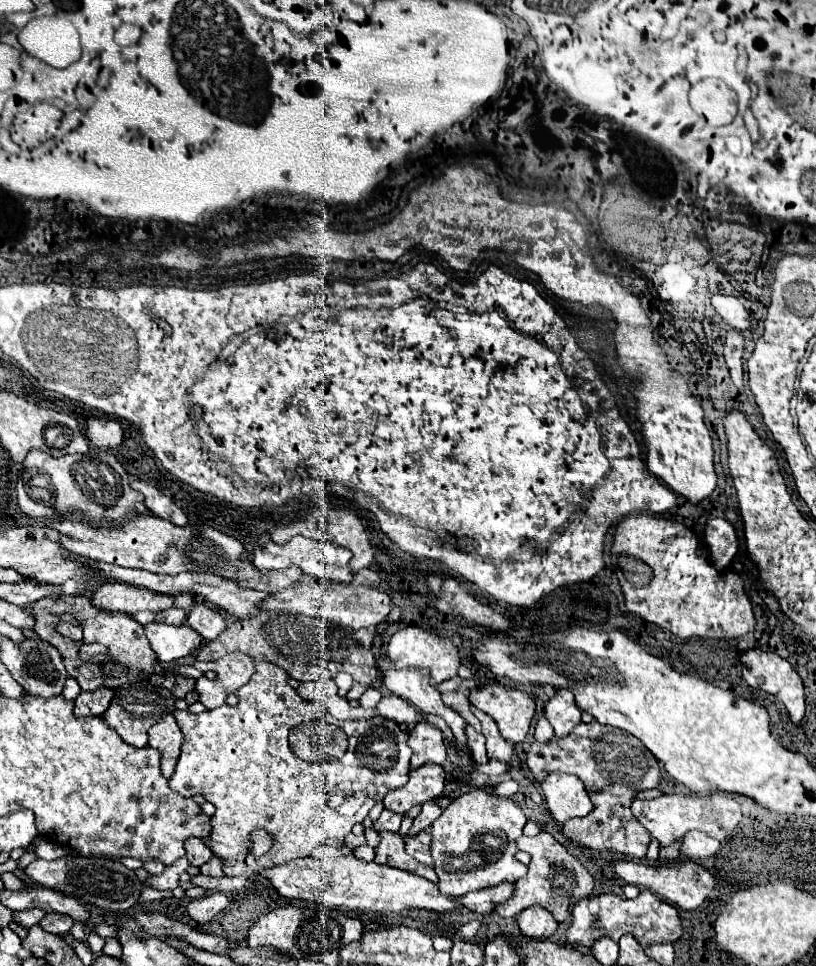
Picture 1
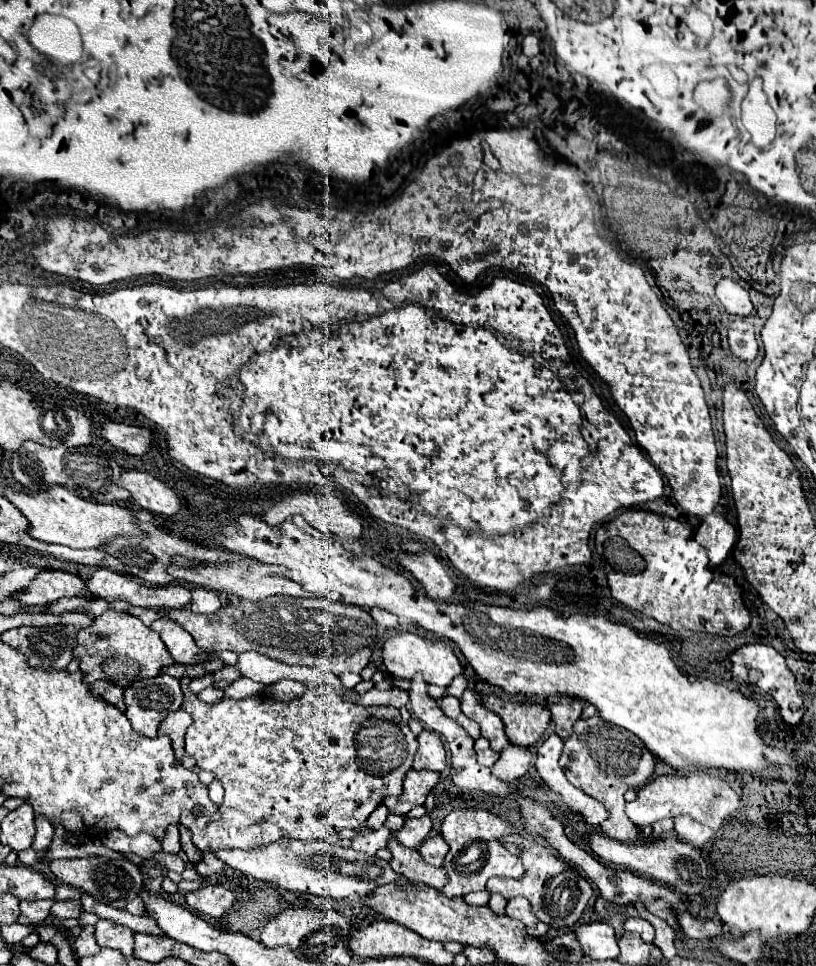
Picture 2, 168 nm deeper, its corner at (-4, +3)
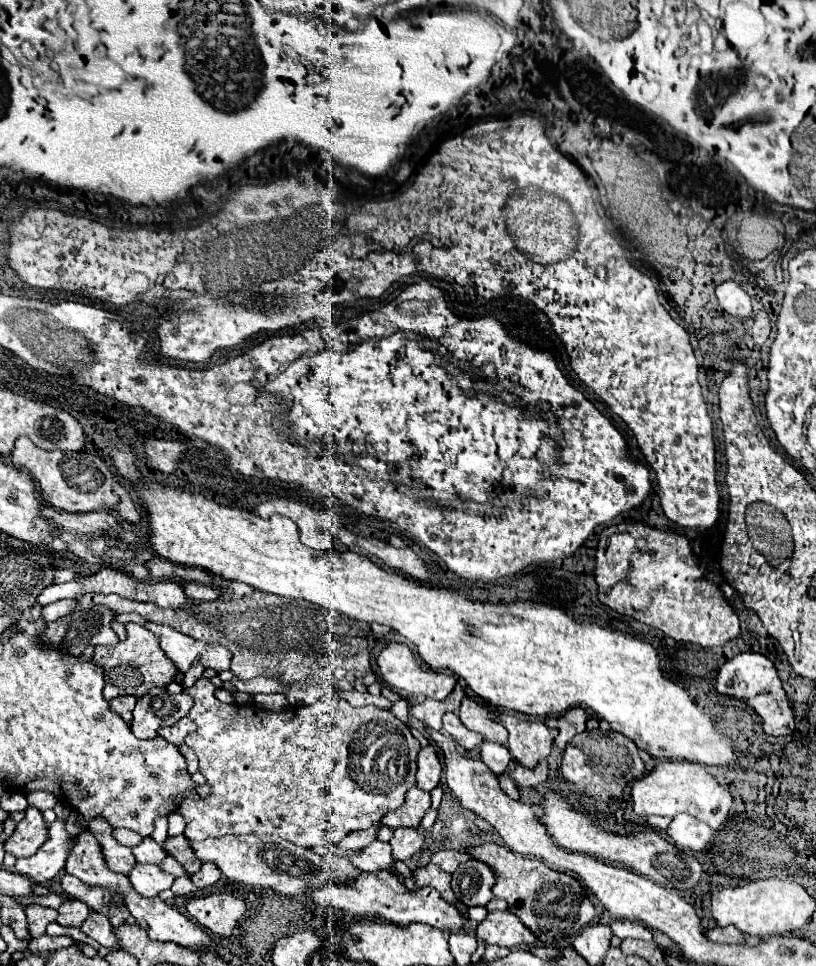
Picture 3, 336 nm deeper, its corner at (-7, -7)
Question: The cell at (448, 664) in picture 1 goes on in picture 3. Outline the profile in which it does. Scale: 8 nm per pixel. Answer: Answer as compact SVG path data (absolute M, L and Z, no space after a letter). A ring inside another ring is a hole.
M388 644L378 656L378 670L388 686L402 690L408 696L426 696L432 700L444 700L456 680L444 672L430 672L422 668L416 656L404 644Z

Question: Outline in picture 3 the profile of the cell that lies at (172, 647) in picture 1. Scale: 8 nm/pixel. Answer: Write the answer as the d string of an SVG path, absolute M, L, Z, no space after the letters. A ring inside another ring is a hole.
M146 622L146 628L160 640L160 648L182 672L188 672L194 662L200 662L204 668L214 668L216 672L230 668L232 654L220 644L194 640L186 634L172 630L170 626L160 626L154 622Z

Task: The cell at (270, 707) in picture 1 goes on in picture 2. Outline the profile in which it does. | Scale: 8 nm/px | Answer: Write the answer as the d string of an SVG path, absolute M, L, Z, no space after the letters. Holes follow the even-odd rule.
M191 678L181 680L185 692L183 710L193 718L185 734L185 752L197 760L199 768L213 772L225 788L225 800L214 819L195 816L189 810L181 814L180 824L191 830L193 842L201 852L215 852L221 848L255 850L281 838L305 842L325 840L343 828L357 830L385 796L401 794L403 778L411 770L417 750L417 736L409 730L407 722L401 720L397 708L347 704L339 696L325 696L325 688L331 686L307 690L301 698L291 702L255 694L241 700L223 698L217 704L205 704L189 692L189 682Z

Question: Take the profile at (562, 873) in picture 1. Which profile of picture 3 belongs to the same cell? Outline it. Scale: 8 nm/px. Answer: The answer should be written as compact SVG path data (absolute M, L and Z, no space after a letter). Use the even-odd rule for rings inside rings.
M480 844L468 852L472 858L488 864L496 874L496 884L492 888L496 898L506 900L508 910L516 914L522 924L536 934L542 946L564 948L570 946L574 936L582 932L586 924L594 920L594 904L588 898L582 884L566 872L556 872L548 868L538 858L528 858L512 852L500 844Z

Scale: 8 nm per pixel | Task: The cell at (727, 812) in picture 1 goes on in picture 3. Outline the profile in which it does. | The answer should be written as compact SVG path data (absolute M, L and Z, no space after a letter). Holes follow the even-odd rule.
M658 762L652 772L640 776L632 784L634 812L640 816L670 816L686 812L710 828L718 830L732 808L730 792L720 786L700 764L692 762Z

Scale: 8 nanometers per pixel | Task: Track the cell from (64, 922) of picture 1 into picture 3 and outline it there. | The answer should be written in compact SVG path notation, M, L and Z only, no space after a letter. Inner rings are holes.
M68 898L58 908L56 922L62 924L62 926L80 926L82 920L86 920L88 914L90 914L90 908L84 902L80 902L76 898Z

